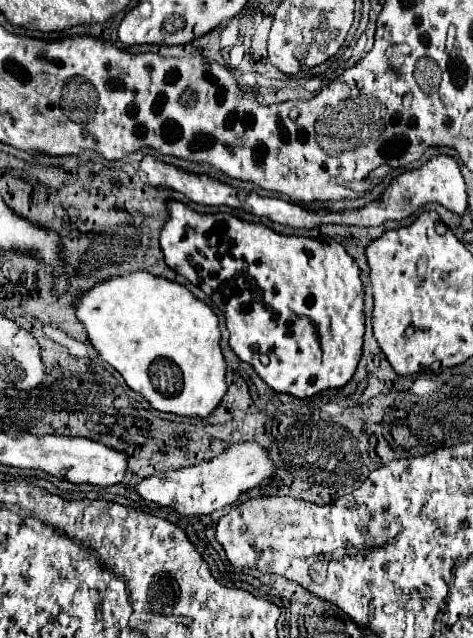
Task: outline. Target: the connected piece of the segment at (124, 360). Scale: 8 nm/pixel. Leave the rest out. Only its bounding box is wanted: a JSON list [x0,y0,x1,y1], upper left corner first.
[75,272,227,418]

